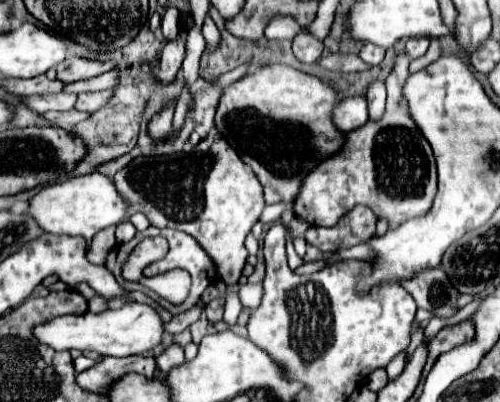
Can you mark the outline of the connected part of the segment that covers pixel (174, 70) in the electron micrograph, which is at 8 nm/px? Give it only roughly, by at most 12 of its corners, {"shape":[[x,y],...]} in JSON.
{"shape":[[172,40],[162,48],[156,80],[170,84],[180,72],[186,44]]}

